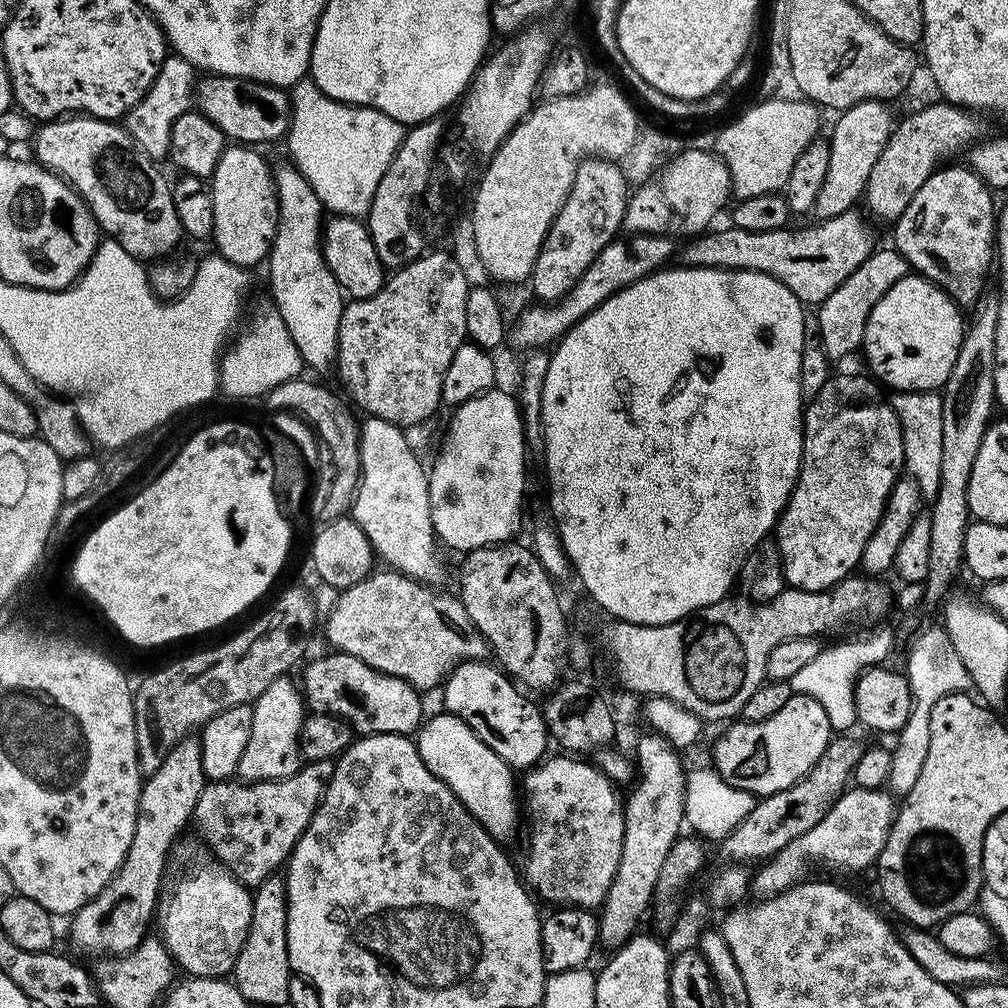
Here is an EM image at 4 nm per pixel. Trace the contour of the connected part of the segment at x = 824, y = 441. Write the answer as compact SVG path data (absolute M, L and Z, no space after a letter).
M833 375L826 386L818 390L815 398L807 401L800 473L774 529L787 587L825 592L853 575L860 568L866 544L870 542L878 522L884 517L884 508L888 504L892 487L901 479L904 443L898 414L894 414L891 403L884 401L883 404L880 401L880 396L876 393L877 385L867 375L864 376Z

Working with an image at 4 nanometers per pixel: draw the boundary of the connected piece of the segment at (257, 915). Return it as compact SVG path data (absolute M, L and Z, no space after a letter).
M268 874L264 881L252 892L252 917L246 942L236 959L234 983L237 990L253 1006L260 1004L288 1003L288 987L294 975L288 964L288 947L286 946L286 922L288 921L288 895L284 877L280 874Z

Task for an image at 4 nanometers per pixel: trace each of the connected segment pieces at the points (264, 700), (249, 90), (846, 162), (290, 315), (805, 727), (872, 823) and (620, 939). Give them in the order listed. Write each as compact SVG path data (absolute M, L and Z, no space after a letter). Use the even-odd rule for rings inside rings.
M287 675L280 676L251 705L252 725L250 742L242 753L242 762L238 762L236 776L241 781L281 780L290 778L302 767L300 754L300 731L306 719L306 701L299 683L296 684Z
M205 75L197 79L194 93L195 107L222 134L240 146L261 146L283 141L292 125L292 101L283 88L275 88L257 80L243 80L233 76Z
M867 100L853 108L845 108L839 113L832 136L828 140L830 166L826 170L826 182L822 182L822 191L814 209L817 221L836 218L840 214L855 209L861 203L870 170L878 162L878 154L886 146L894 127L894 119L888 113L889 105L878 100Z
M295 164L275 165L272 168L272 181L276 183L276 197L278 198L278 214L276 233L272 239L272 251L266 261L268 268L268 288L272 291L274 311L285 323L290 338L298 348L303 363L316 372L324 372L336 363L336 343L338 342L338 326L342 322L345 293L341 292L334 274L330 274L330 266L324 261L322 247L322 229L326 223L326 209L318 194L314 194L314 186L306 182L306 178L296 169Z
M794 694L778 714L770 714L762 722L736 722L720 736L720 741L716 744L716 763L714 768L722 779L734 788L751 792L756 798L763 798L786 790L794 786L806 773L822 758L826 746L834 738L834 729L830 726L830 718L826 718L826 710L818 706L818 702L809 696Z
M855 786L847 789L821 822L794 838L793 842L788 842L778 854L769 857L758 872L753 873L751 891L762 898L784 892L803 883L815 864L828 864L850 872L871 869L880 857L888 832L892 829L897 807L897 801L887 791L878 788L866 790Z
M645 731L645 736L636 744L635 763L638 765L636 789L623 801L624 805L624 841L622 858L616 871L614 882L599 913L601 949L615 950L632 939L637 931L636 923L640 915L649 908L654 900L658 874L670 846L679 840L685 827L684 783L686 767L680 761L681 753L673 748L665 736ZM640 776L640 781L639 780ZM604 912L604 913L603 913ZM636 928L636 929L635 929Z

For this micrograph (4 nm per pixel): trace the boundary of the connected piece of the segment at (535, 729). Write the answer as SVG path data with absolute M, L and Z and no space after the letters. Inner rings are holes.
M467 660L449 672L443 681L445 713L461 719L513 770L535 768L549 751L548 723L539 703L527 700L525 693L495 663ZM545 751L545 752L544 752ZM520 768L520 769L519 769Z

